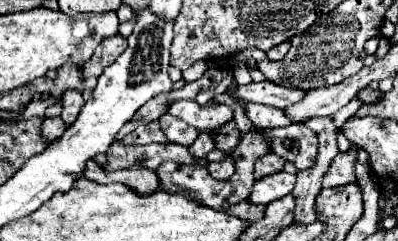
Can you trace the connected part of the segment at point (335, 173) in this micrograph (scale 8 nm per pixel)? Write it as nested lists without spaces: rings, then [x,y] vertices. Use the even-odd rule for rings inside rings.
[[[355,146],[347,154],[337,154],[337,160],[333,160],[329,172],[325,174],[323,188],[335,188],[355,182],[355,160],[357,160]]]

